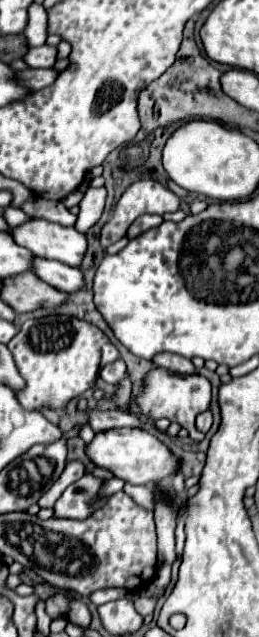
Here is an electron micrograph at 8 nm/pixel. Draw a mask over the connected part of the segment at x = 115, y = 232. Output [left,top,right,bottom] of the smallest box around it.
[101,181,181,249]

